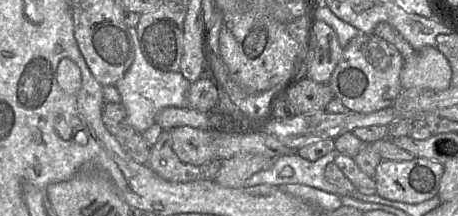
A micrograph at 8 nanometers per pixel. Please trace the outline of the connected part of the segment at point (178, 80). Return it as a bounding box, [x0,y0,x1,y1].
[116,28,191,134]

